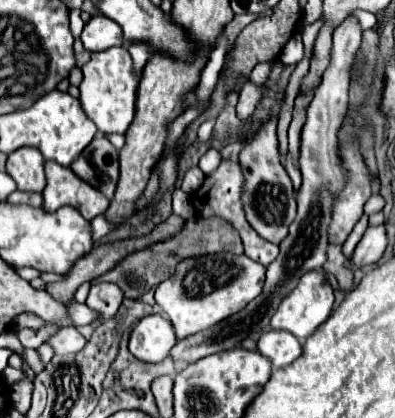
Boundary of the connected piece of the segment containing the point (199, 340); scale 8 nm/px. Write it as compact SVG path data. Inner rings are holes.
M346 18L336 30L332 38L332 52L330 52L330 64L322 74L322 82L316 90L316 96L312 104L308 106L308 118L302 128L302 146L300 146L300 172L302 172L302 188L296 194L298 202L298 214L296 220L290 224L288 236L280 242L280 254L278 258L268 266L264 290L258 298L254 298L244 310L238 314L218 322L218 326L212 326L210 330L204 330L202 334L194 334L194 338L178 340L178 344L172 350L172 358L176 364L190 364L204 356L236 348L244 338L250 334L258 334L270 328L270 320L274 312L278 310L280 302L294 290L298 280L310 272L318 270L326 262L326 250L328 250L328 226L332 222L332 206L336 200L336 194L346 186L346 170L340 164L340 152L338 152L338 130L342 126L346 108L348 108L348 84L350 84L350 68L354 62L354 54L360 48L360 26Z

